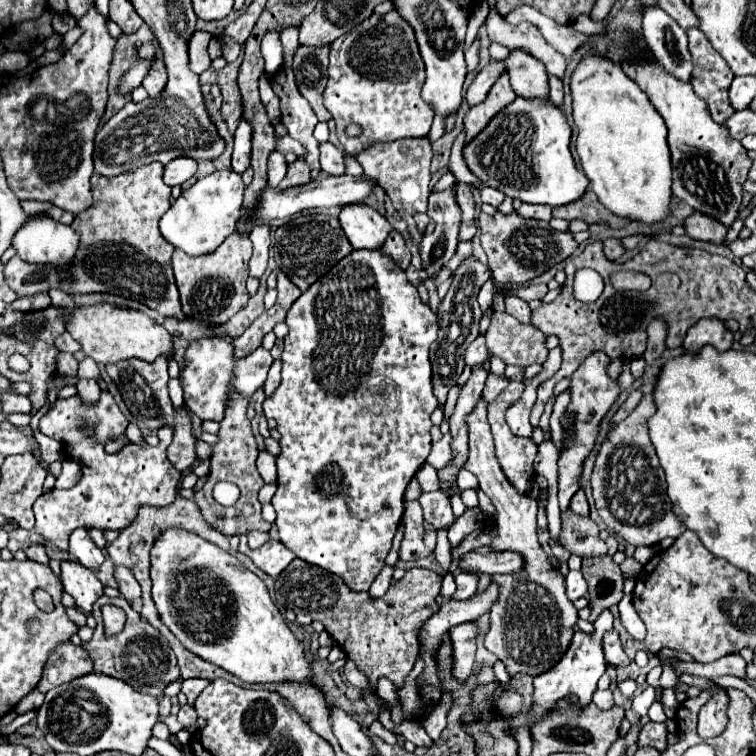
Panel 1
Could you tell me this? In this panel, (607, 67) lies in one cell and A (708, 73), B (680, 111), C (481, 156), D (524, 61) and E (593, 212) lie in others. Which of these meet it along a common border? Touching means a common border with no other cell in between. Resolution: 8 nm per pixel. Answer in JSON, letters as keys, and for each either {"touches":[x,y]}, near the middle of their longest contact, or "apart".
{"A":"apart","B":{"touches":[660,117]},"C":{"touches":[587,178]},"D":"apart","E":{"touches":[605,206]}}

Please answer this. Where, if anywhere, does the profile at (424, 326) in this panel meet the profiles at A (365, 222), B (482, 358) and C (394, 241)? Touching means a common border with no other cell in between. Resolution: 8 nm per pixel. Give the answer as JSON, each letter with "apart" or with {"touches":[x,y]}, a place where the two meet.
{"A":{"touches":[367,248]},"B":"apart","C":{"touches":[392,259]}}

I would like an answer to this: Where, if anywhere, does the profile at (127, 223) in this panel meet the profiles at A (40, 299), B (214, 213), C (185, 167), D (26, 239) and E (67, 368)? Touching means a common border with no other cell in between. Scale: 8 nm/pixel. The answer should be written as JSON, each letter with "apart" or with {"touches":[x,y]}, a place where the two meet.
{"A":{"touches":[39,292]},"B":{"touches":[159,229]},"C":{"touches":[163,179]},"D":{"touches":[36,263]},"E":"apart"}

